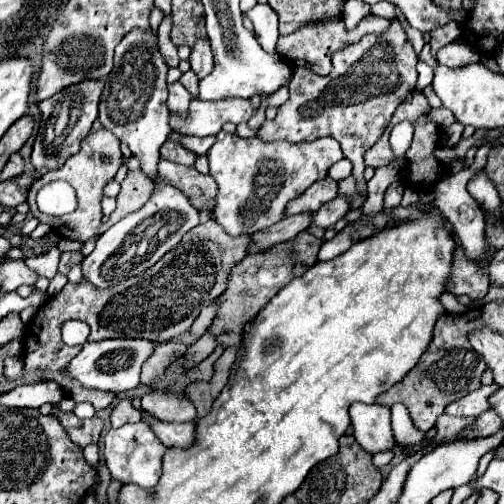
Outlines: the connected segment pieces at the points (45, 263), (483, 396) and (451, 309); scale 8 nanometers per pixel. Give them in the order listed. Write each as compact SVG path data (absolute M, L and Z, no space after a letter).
M55 246L46 254L25 258L26 265L36 271L39 276L52 279L58 272L58 263L61 256L60 250Z
M492 383L492 385L482 385L478 391L468 393L466 397L462 397L458 403L452 403L446 413L448 415L456 415L456 417L478 417L480 413L488 411L488 395L496 393L500 389L500 385Z
M450 292L442 294L440 297L440 303L444 305L447 312L452 314L462 314L468 311L468 307L462 305L458 302L456 296L452 295Z

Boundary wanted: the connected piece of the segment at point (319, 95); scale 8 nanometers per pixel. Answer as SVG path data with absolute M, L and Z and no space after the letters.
M396 21L384 35L366 35L358 43L336 51L332 55L332 73L326 77L316 75L308 67L294 67L294 77L290 81L290 97L278 109L276 119L264 121L258 129L258 139L270 141L314 141L318 137L334 137L354 165L352 177L356 179L356 189L366 197L364 181L364 151L370 149L384 129L388 127L396 107L406 99L406 95L416 89L418 57L406 39L402 25Z

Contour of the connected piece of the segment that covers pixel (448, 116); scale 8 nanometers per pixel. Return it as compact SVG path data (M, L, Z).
M430 107L428 119L432 119L432 123L442 125L442 127L448 127L448 125L452 125L452 123L456 121L456 117L452 115L452 111L446 111L444 107L440 107L440 109L432 109L432 107Z

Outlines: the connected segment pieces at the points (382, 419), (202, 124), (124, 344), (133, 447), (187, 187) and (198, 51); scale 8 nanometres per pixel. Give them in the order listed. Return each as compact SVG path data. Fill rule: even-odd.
M354 403L350 407L350 419L356 441L368 453L388 451L396 445L390 429L390 407L378 403Z
M192 99L188 119L180 119L178 115L170 115L172 131L184 135L216 135L224 123L248 123L256 113L250 99L224 99L224 101L200 101Z
M104 339L96 343L84 343L84 349L64 367L64 375L76 379L82 387L100 391L122 393L138 387L140 367L152 353L156 343L148 339Z
M148 421L138 423L126 423L118 429L110 429L104 435L104 459L106 467L110 469L112 479L120 483L136 483L142 489L152 489L162 475L162 457L166 453L166 447L156 439L156 433L152 431Z
M160 159L158 181L171 183L185 193L197 210L207 207L211 215L213 214L218 187L210 175L202 175L194 167L184 167L184 165Z
M198 41L190 53L190 65L192 65L192 71L198 75L198 79L212 73L212 63L214 63L214 59L212 59L212 51L210 51L210 43Z

